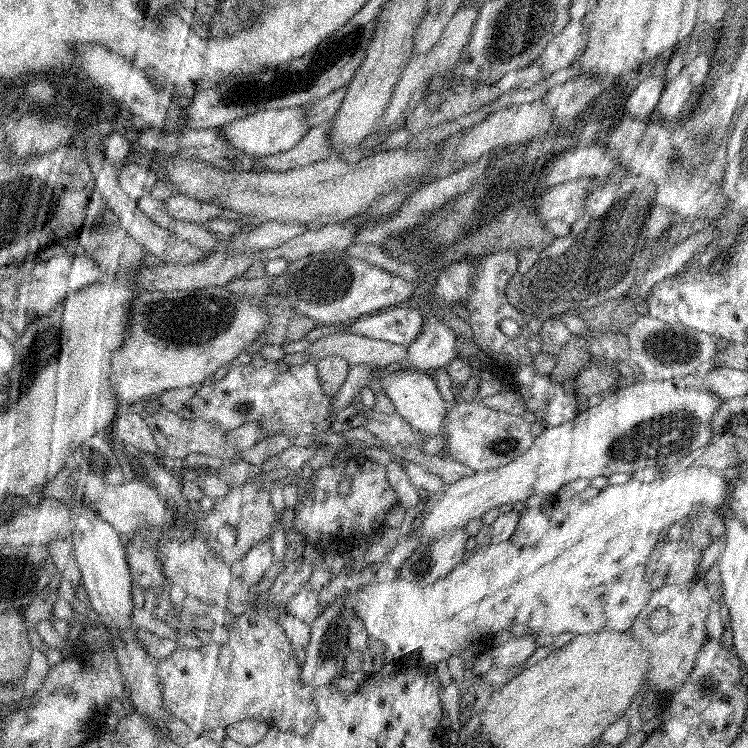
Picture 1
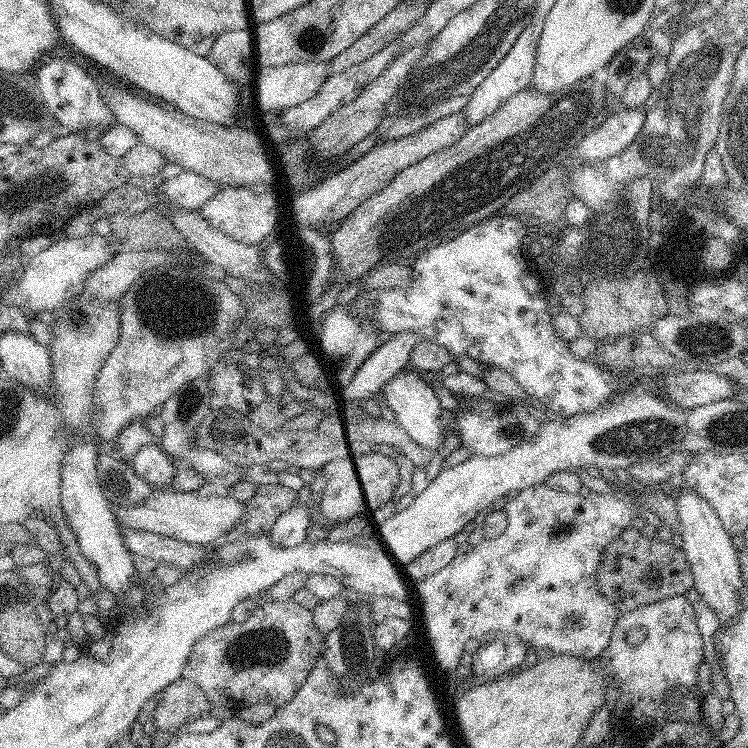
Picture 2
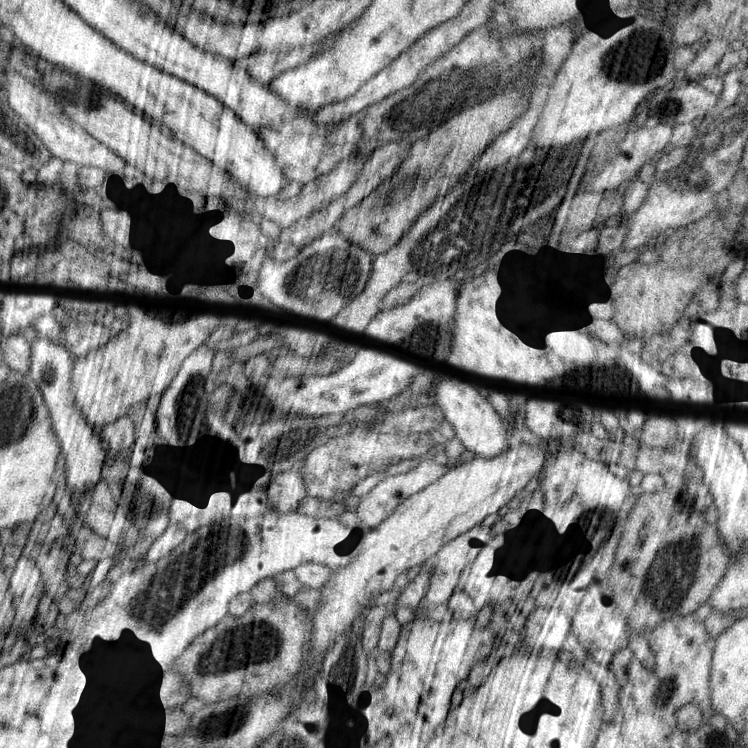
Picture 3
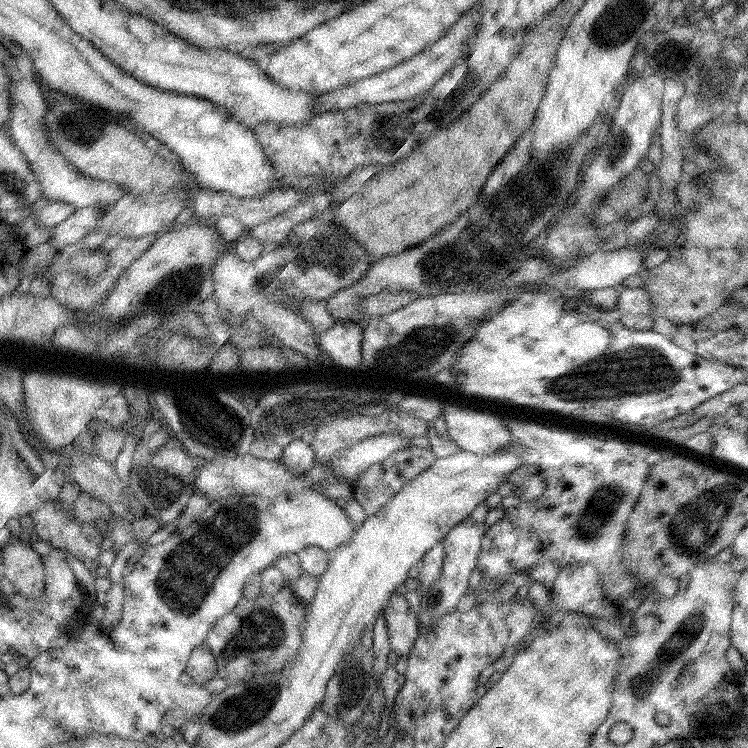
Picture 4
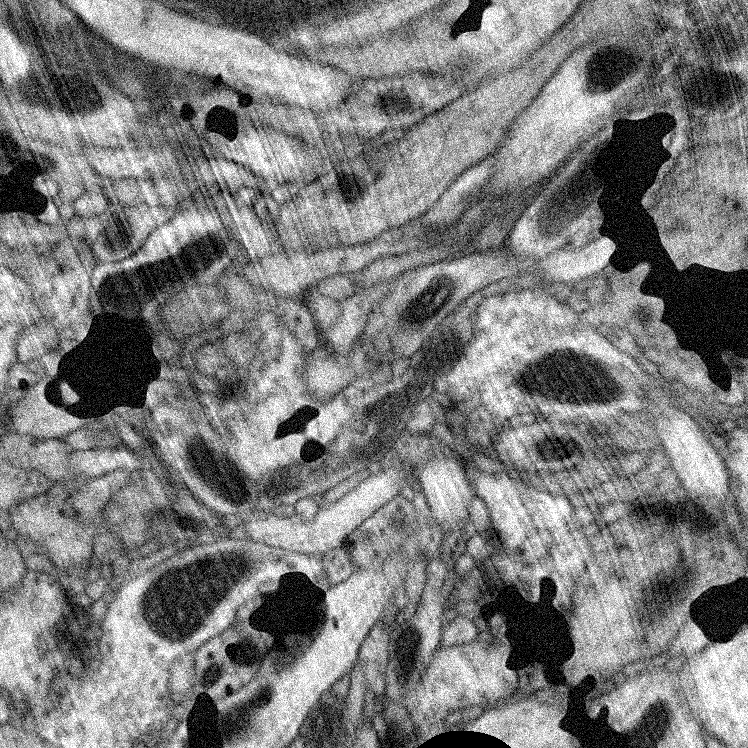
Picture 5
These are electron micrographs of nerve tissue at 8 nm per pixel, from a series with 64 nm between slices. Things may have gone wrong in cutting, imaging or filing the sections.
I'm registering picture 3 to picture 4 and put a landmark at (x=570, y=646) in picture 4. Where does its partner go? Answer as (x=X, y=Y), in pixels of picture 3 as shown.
(x=544, y=678)

